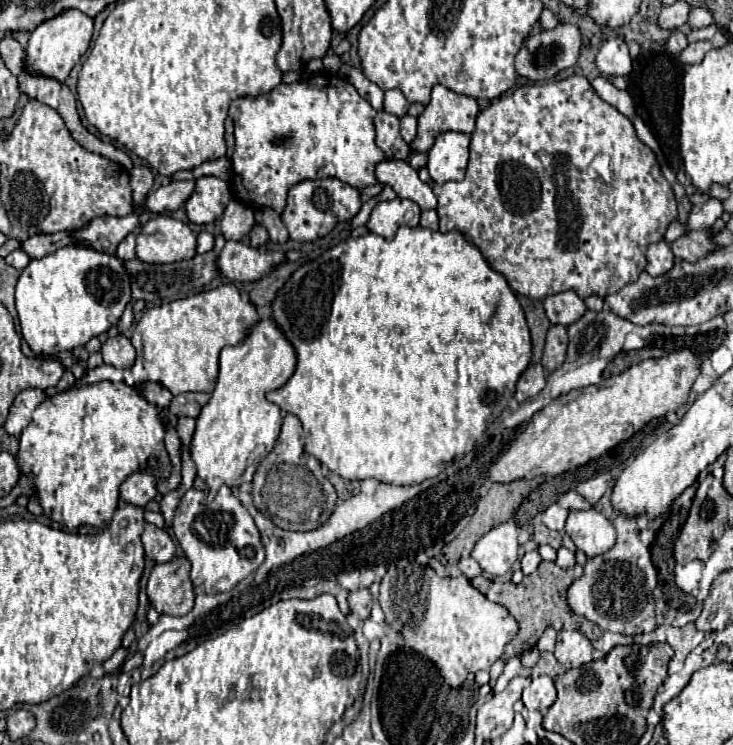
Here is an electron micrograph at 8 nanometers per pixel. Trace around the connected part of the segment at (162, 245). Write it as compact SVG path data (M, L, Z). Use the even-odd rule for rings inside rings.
M169 215L147 221L137 233L137 257L145 263L175 263L195 257L195 235Z

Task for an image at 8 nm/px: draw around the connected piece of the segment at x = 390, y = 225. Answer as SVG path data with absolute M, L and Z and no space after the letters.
M393 199L381 201L367 221L367 229L391 241L401 225L415 227L419 225L421 210L417 204L409 199Z

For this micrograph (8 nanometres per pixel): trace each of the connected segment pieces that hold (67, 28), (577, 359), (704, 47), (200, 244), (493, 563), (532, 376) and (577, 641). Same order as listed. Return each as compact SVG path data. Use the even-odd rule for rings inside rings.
M65 9L57 17L51 17L49 21L43 21L33 29L27 45L27 59L25 59L25 69L29 73L39 73L53 77L57 81L65 81L69 71L75 67L79 57L89 49L93 37L93 19L79 9Z
M611 309L587 311L579 321L571 323L571 325L567 327L567 333L569 333L569 351L567 351L567 359L565 359L565 363L563 363L561 369L557 369L557 371L553 371L553 373L549 375L547 383L551 385L553 379L561 377L561 375L567 373L567 371L577 369L577 367L581 367L583 363L589 363L589 361L593 361L593 359L599 359L599 357L611 359L611 357L615 357L615 355L621 351L621 345L623 345L625 335L631 333L631 331L637 331L641 337L647 339L649 335L655 335L655 333L669 333L669 325L665 325L665 329L663 329L663 325L659 325L659 323L649 323L649 325L641 327L641 325L633 325L631 321L625 321L623 317L617 317Z
M697 41L697 43L689 43L687 49L679 55L679 61L683 65L693 65L693 63L701 63L705 53L711 49L713 45L711 43L703 43L703 41Z
M203 231L203 233L199 233L197 237L196 252L198 254L207 253L209 249L213 249L213 243L215 243L215 237L213 237L209 231Z
M515 521L501 523L485 533L473 547L471 557L481 565L485 573L503 575L517 561L519 543L517 543L517 525Z
M531 363L517 381L515 399L519 403L523 403L527 399L533 399L543 387L545 387L545 369L543 369L541 363Z
M563 629L557 635L555 657L559 663L563 663L567 667L581 667L581 665L593 661L593 645L579 631L565 631Z

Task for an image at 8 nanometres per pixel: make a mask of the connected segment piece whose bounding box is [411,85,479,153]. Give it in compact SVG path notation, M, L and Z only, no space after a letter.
M435 85L429 105L419 115L419 129L411 149L415 153L427 153L433 147L435 137L445 131L461 131L471 135L477 113L479 107L475 99L461 97L443 85Z

